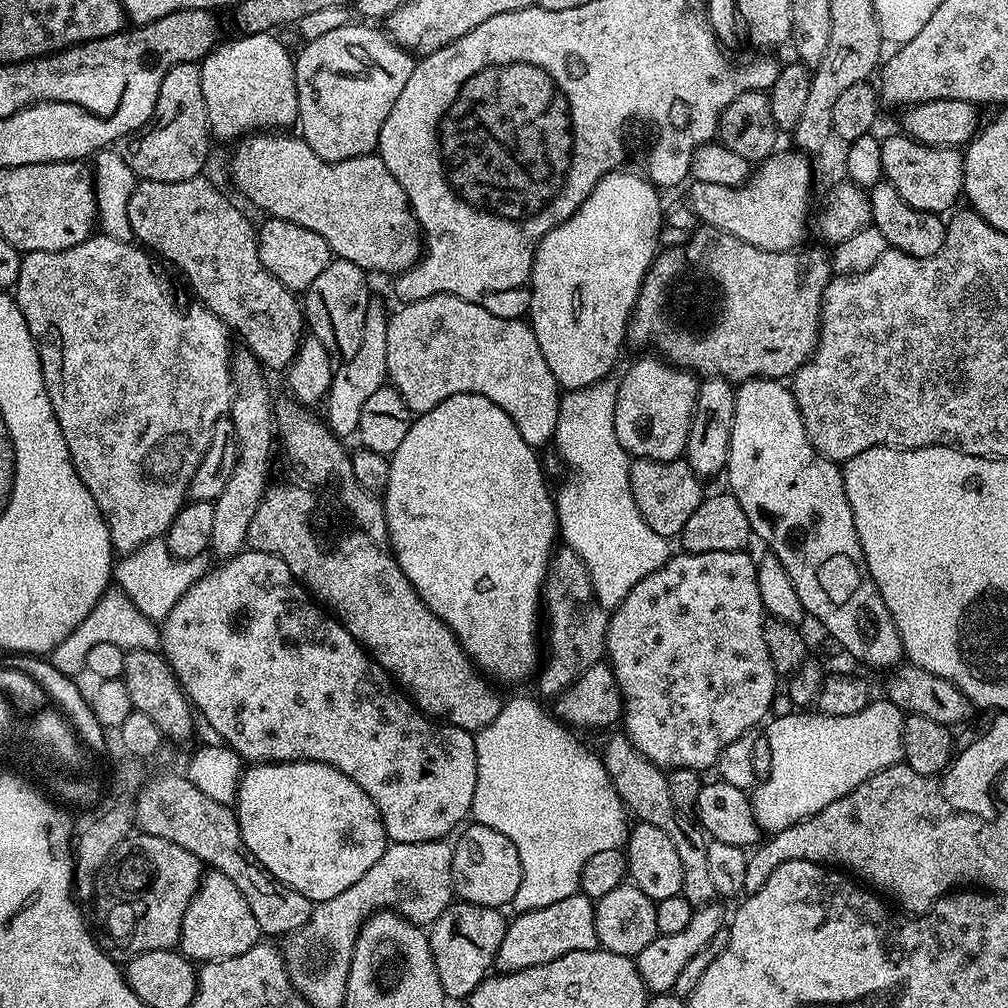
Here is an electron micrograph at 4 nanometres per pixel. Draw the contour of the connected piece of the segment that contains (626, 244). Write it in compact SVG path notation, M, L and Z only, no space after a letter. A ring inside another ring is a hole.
M624 171L607 172L594 186L594 190L586 198L586 202L582 202L579 210L566 222L554 226L554 230L550 230L542 237L534 254L532 279L530 281L532 293L530 294L530 306L528 307L526 320L527 323L532 325L534 338L538 338L538 346L542 349L542 358L546 358L546 366L550 366L550 374L554 374L557 384L564 390L585 388L591 384L599 384L600 381L609 379L613 375L612 367L615 366L616 359L619 358L624 344L626 345L628 320L632 317L632 311L636 305L636 299L640 293L644 276L648 273L648 267L652 265L653 260L657 259L658 256L656 243L660 240L660 220L662 224L662 208L660 212L661 193L658 191L655 183L643 175L640 175L641 177L635 176L632 172Z

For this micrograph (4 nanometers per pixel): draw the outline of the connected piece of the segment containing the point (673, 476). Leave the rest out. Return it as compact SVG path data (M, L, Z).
M684 458L670 462L633 459L630 466L630 490L634 494L634 502L638 502L638 510L642 518L646 518L654 534L662 534L669 538L679 537L682 526L686 526L690 514L694 514L694 510L698 510L698 506L704 501L706 489L700 484L703 484L701 477L697 476L696 471L688 465L687 459Z

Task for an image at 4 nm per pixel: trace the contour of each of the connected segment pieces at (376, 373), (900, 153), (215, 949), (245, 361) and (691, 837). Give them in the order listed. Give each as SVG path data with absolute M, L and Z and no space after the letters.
M376 298L369 299L366 306L366 326L362 330L362 346L358 346L354 358L343 361L333 371L330 390L322 401L323 419L328 428L337 438L345 438L357 431L362 418L362 406L370 397L388 380L388 367L386 366L386 330L388 329L389 309L384 309L384 304Z
M907 134L892 136L882 143L882 170L884 180L902 194L902 202L914 206L919 212L935 212L944 214L947 208L957 207L956 199L961 199L964 191L964 158L955 148L929 148L927 144L920 144Z
M209 871L201 879L200 889L194 894L182 918L179 951L193 962L207 962L246 954L246 950L261 943L261 940L260 927L258 922L254 922L254 914L250 911L246 898L242 898L242 890L238 890L238 886L234 886L226 874Z
M241 350L230 360L234 395L232 398L231 435L235 437L238 455L230 478L223 487L222 494L214 502L214 529L209 547L211 551L227 560L241 553L247 545L250 521L261 504L261 498L270 486L268 481L268 459L272 456L272 436L274 440L274 399L268 393L264 381L262 365L253 352Z
M623 734L612 736L605 742L602 759L612 779L614 790L619 794L625 809L643 823L658 826L658 830L664 831L670 837L670 842L674 842L674 850L678 850L678 858L682 862L680 895L686 898L686 902L692 904L693 909L704 908L713 903L717 895L710 869L707 867L706 850L710 843L709 837L685 813L679 812L674 806L665 769L650 762L650 758L642 755Z

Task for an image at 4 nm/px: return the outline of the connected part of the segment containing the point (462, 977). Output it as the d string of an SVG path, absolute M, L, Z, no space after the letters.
M454 902L430 925L428 932L430 950L434 958L434 966L438 970L438 982L442 982L442 990L449 1001L463 1001L493 971L498 946L502 946L502 938L508 929L508 920L503 916L504 914L499 908Z

